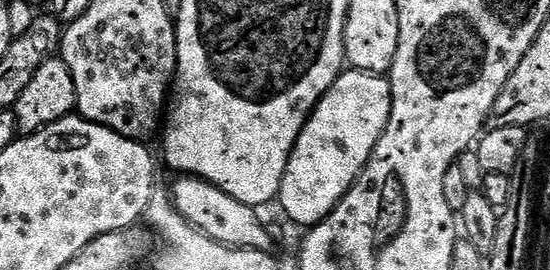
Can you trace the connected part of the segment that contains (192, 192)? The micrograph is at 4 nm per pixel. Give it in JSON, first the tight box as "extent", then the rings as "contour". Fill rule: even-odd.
{"extent":[171,177,274,252],"contour":[[[180,177],[171,189],[172,203],[187,223],[205,233],[219,244],[234,248],[251,248],[259,252],[274,251],[273,242],[266,228],[257,223],[256,209],[245,206],[235,198],[230,198],[219,187],[215,187],[199,177]]]}

